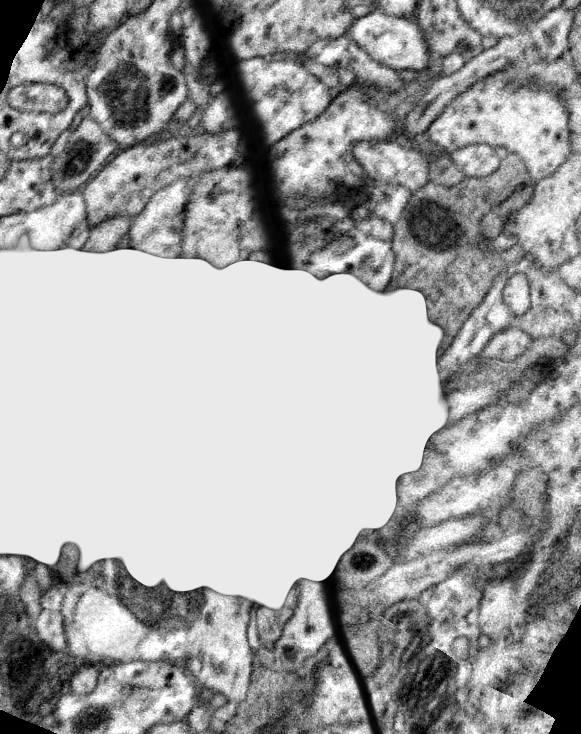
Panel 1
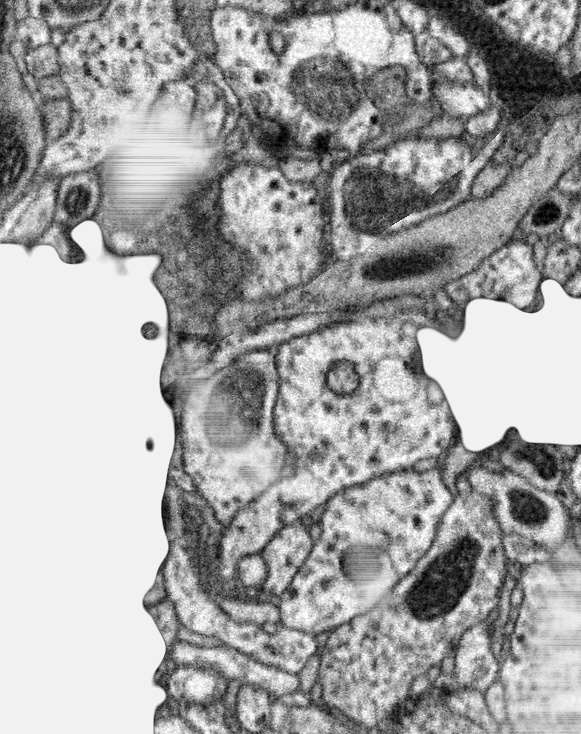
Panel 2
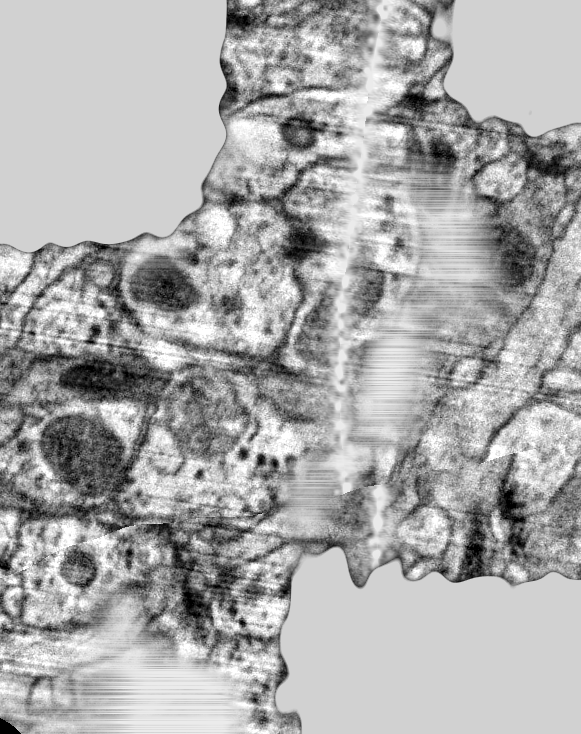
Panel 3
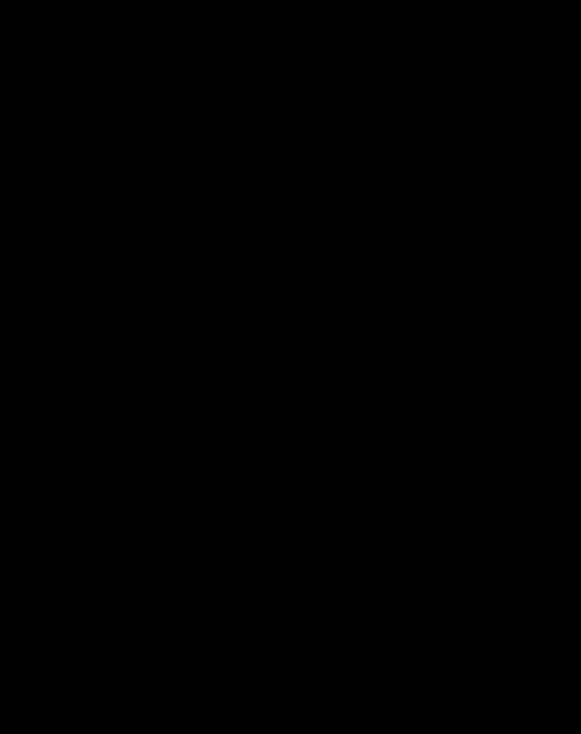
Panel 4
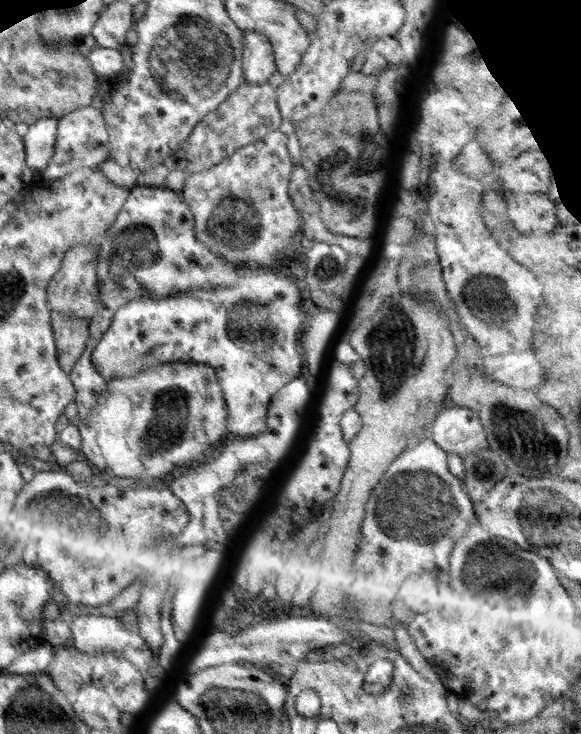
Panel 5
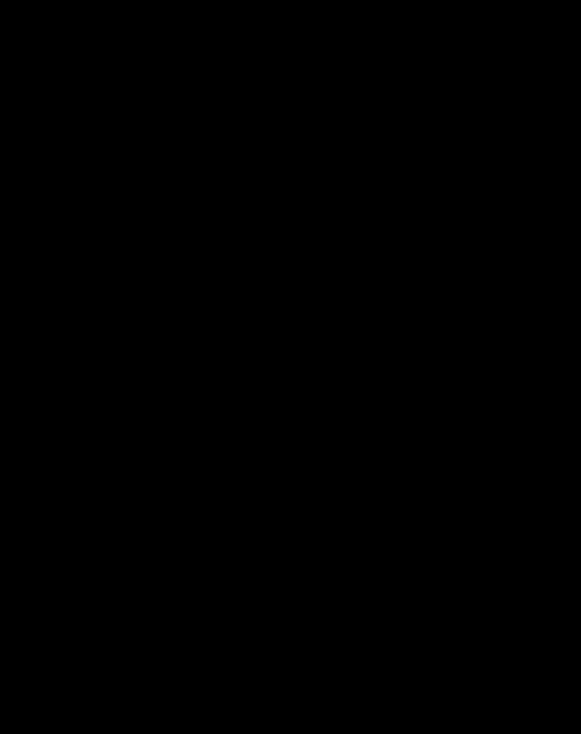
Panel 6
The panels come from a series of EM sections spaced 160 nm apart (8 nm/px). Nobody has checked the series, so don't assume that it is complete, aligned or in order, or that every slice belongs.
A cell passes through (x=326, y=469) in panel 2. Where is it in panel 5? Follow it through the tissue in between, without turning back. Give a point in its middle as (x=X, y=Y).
(x=143, y=426)

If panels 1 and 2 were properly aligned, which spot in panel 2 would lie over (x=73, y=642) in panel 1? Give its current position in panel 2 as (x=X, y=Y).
(x=388, y=11)

